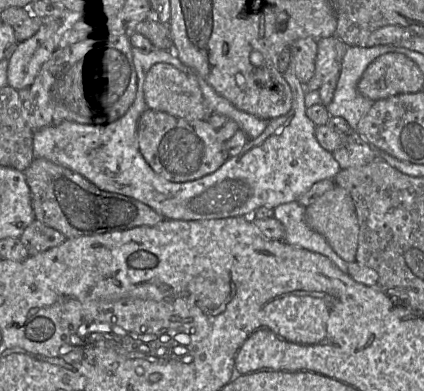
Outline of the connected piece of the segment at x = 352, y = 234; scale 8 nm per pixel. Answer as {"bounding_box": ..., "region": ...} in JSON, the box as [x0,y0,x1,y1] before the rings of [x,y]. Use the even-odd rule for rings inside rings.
{"bounding_box":[305,184,359,262],"region":[[[335,184],[334,187],[322,194],[314,203],[306,207],[305,220],[312,230],[326,239],[334,252],[345,262],[356,261],[359,225],[354,202],[346,189]]]}

